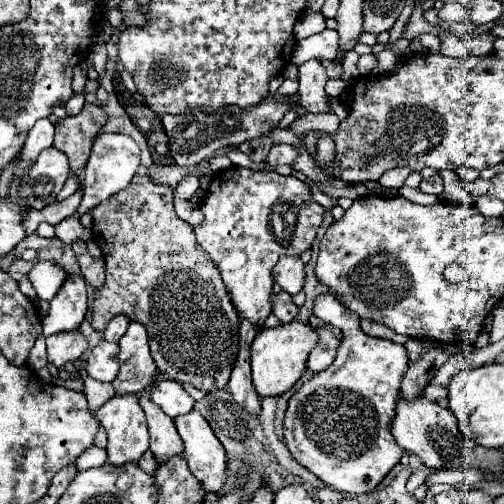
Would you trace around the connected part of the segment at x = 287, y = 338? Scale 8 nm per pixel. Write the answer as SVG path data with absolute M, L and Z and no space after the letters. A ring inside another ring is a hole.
M291 321L277 325L273 329L261 329L251 345L251 367L253 367L253 387L259 397L277 397L289 391L305 371L307 355L317 343L317 333L311 325Z

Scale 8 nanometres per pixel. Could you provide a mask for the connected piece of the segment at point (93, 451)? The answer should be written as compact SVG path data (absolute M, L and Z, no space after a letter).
M93 445L93 447L89 447L89 451L81 453L81 457L75 461L75 465L79 471L85 471L91 467L101 467L105 461L107 461L107 451Z

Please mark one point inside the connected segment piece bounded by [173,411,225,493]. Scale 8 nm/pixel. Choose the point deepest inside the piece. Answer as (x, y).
(206, 458)

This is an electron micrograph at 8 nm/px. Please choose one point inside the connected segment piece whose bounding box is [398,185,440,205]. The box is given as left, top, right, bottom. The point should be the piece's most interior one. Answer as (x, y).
(415, 195)

